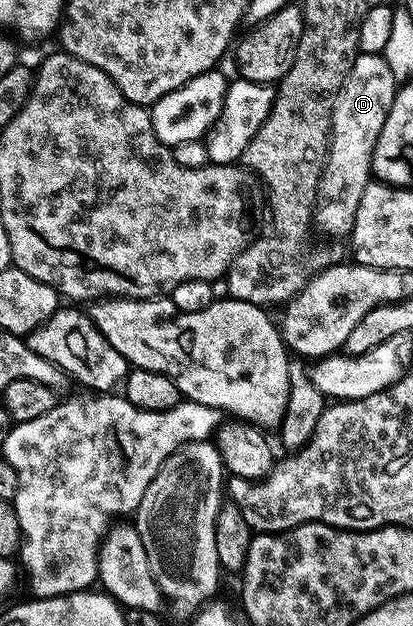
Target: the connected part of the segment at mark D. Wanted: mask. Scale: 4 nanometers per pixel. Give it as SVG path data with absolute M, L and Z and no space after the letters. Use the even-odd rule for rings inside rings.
M361 53L356 57L353 69L335 99L331 144L327 150L327 164L319 182L318 199L315 202L316 222L327 229L328 236L350 236L357 217L357 205L361 202L361 193L365 193L365 185L373 179L373 151L377 139L381 137L385 117L389 117L396 90L393 72L382 55Z

